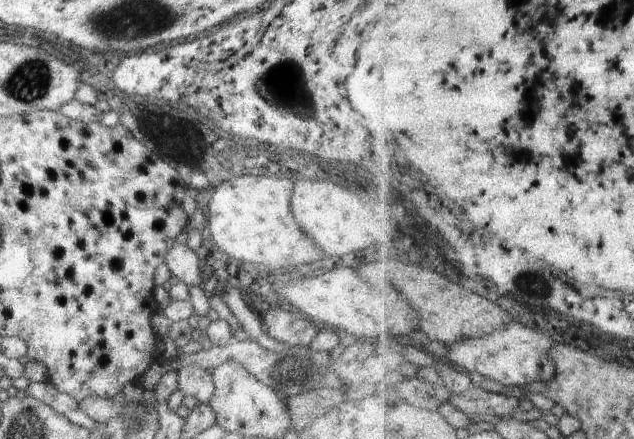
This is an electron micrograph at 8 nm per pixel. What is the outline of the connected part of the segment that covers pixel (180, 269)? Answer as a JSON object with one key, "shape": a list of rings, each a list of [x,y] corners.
{"shape":[[[175,243],[169,247],[164,261],[169,270],[185,285],[199,285],[203,283],[202,269],[199,268],[199,258],[186,243]]]}

